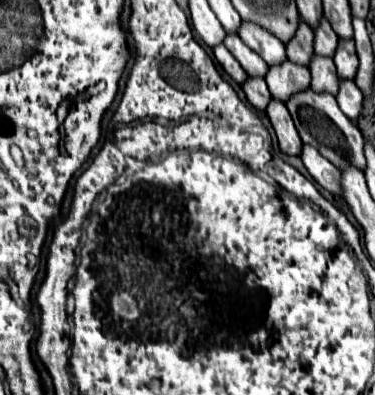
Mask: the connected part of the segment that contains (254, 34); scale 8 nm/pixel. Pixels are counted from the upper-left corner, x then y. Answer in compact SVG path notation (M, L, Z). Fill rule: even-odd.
M243 22L239 36L253 52L257 52L267 62L267 66L277 66L287 60L285 46L271 32L265 32L265 28Z

